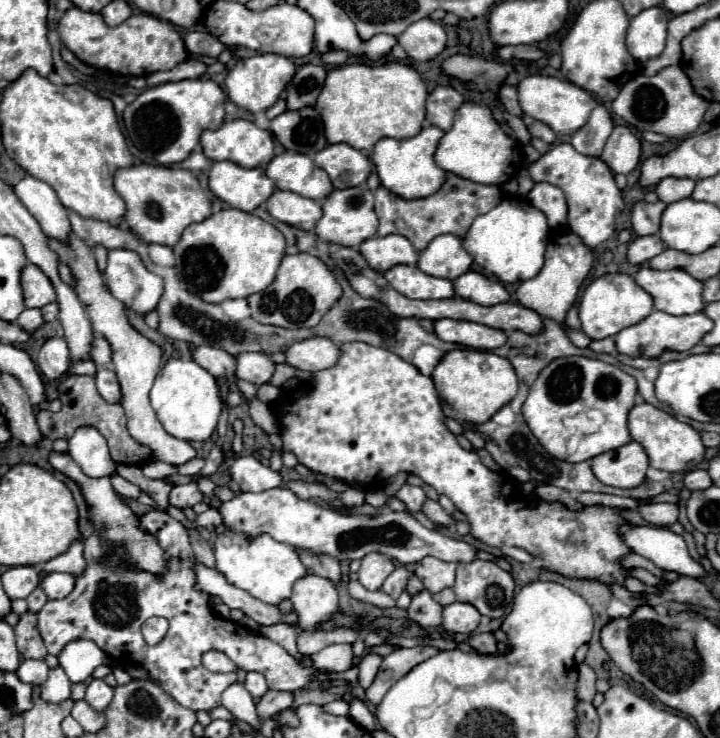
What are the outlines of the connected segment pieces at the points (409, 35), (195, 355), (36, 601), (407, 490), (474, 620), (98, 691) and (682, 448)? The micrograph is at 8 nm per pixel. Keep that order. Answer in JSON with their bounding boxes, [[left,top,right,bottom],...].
[[398,17,446,61],[192,345,234,381],[26,585,48,613],[396,485,426,513],[442,603,480,633],[86,679,114,711],[628,403,704,471]]

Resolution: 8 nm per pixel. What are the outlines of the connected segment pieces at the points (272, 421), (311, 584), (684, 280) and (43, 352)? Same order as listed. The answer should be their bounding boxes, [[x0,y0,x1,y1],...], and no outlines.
[[248,399,278,433],[292,575,338,631],[634,265,704,315],[38,337,70,379]]

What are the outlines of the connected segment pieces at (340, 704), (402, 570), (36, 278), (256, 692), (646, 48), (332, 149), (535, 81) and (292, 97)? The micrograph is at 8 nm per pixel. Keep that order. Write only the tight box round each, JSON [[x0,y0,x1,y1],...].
[[322,699,348,715],[382,567,410,599],[20,263,56,307],[246,671,268,697],[626,7,668,61],[316,143,372,189],[518,75,598,135],[286,65,326,111]]

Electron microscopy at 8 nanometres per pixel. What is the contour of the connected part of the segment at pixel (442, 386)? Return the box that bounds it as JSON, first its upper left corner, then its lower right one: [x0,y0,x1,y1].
[432,349,518,425]

